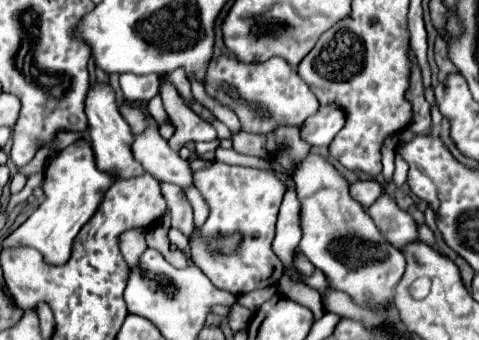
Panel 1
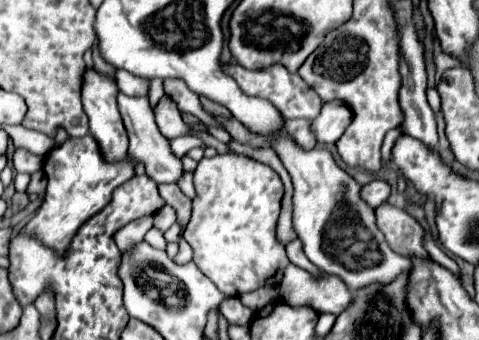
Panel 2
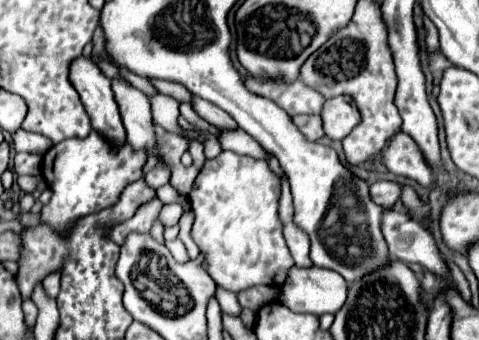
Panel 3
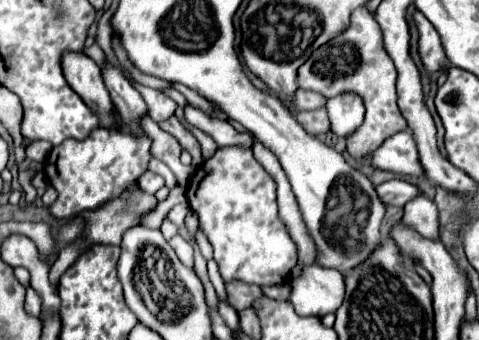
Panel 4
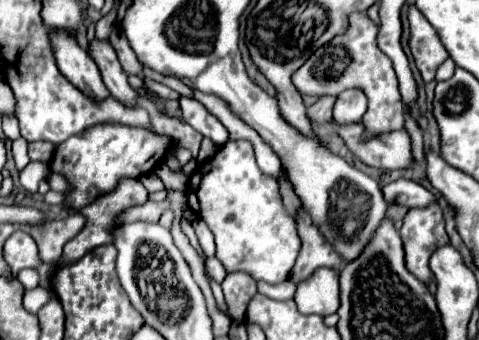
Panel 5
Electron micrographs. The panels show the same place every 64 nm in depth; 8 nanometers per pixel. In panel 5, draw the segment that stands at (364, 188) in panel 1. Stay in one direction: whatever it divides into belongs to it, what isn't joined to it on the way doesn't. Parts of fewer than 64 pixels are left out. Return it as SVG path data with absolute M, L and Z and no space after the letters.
M404 178L384 186L382 192L384 192L386 202L396 202L396 204L402 204L408 208L424 208L424 206L436 202L436 196L430 190L426 190L418 182L404 180Z

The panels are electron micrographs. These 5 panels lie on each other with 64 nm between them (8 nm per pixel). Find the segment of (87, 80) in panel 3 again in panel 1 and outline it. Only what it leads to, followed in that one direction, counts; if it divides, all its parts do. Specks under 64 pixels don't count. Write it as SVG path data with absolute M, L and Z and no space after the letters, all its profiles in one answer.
M94 82L88 88L86 94L86 116L88 116L88 124L92 124L92 148L96 154L96 164L100 166L100 170L104 172L114 172L120 178L132 178L132 176L142 176L144 168L140 162L134 160L132 152L130 152L130 144L132 144L132 134L128 128L128 122L122 118L118 104L116 104L116 94L114 88L106 82Z

